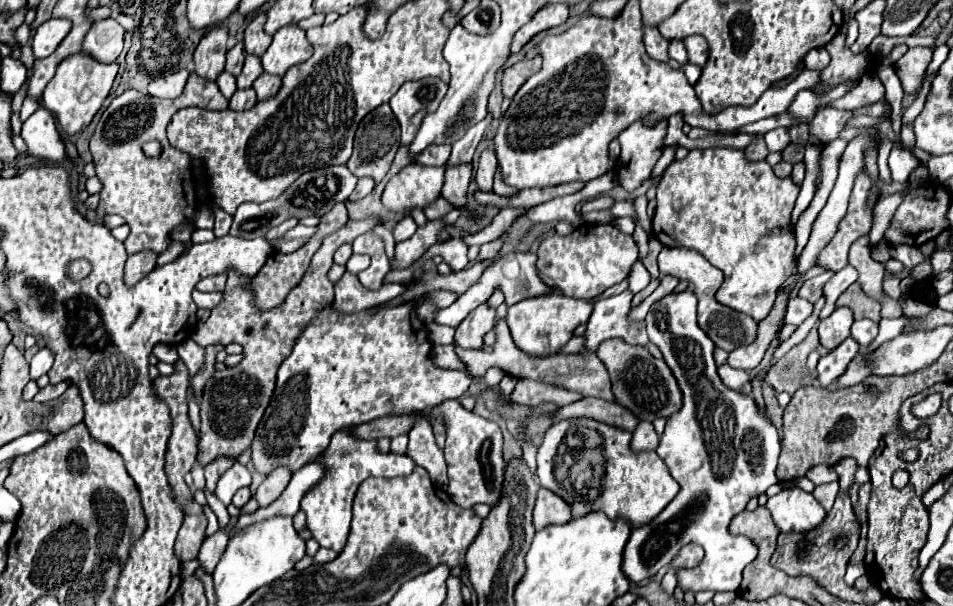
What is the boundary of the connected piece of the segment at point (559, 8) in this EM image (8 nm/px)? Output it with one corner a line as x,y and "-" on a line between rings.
549,4
547,8
539,10
531,22
527,22
517,34
515,34
515,40
513,40
513,46
511,46
511,52
519,52
535,34
539,32
545,32
545,30
551,30
555,26
561,26
565,20
567,20
569,12
567,12
567,6
565,4

